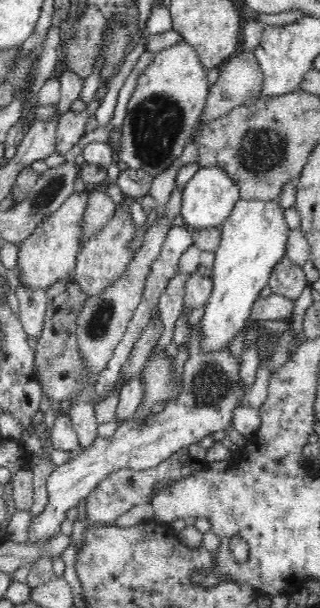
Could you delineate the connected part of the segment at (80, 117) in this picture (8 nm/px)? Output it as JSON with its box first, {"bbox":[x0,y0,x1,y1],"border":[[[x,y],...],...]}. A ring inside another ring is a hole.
{"bbox":[56,78,111,155],"border":[[[108,78],[101,83],[94,99],[87,104],[83,111],[73,112],[69,109],[67,113],[59,117],[56,131],[56,153],[64,155],[83,137],[87,118],[95,115],[108,92],[111,79]]]}

